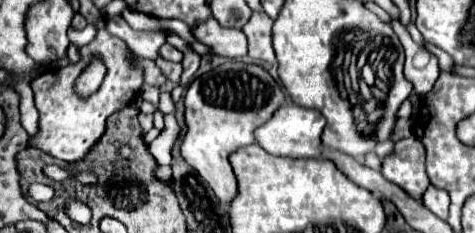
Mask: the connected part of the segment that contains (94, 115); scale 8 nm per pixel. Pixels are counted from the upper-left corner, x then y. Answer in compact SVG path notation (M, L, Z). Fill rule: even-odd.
M100 21L96 27L98 27L96 39L80 49L80 55L82 55L80 63L68 65L62 69L54 69L54 71L44 71L38 79L32 81L36 109L40 113L40 133L30 141L30 145L50 153L56 159L66 161L66 163L76 163L90 153L90 149L98 143L98 139L106 131L106 119L114 111L128 107L144 83L142 71L138 71L130 65L128 45L122 39L110 35L104 29L104 21ZM94 57L100 57L102 61L106 61L104 65L108 65L108 73L104 77L102 87L94 95L78 97L78 95L74 95L74 83Z

